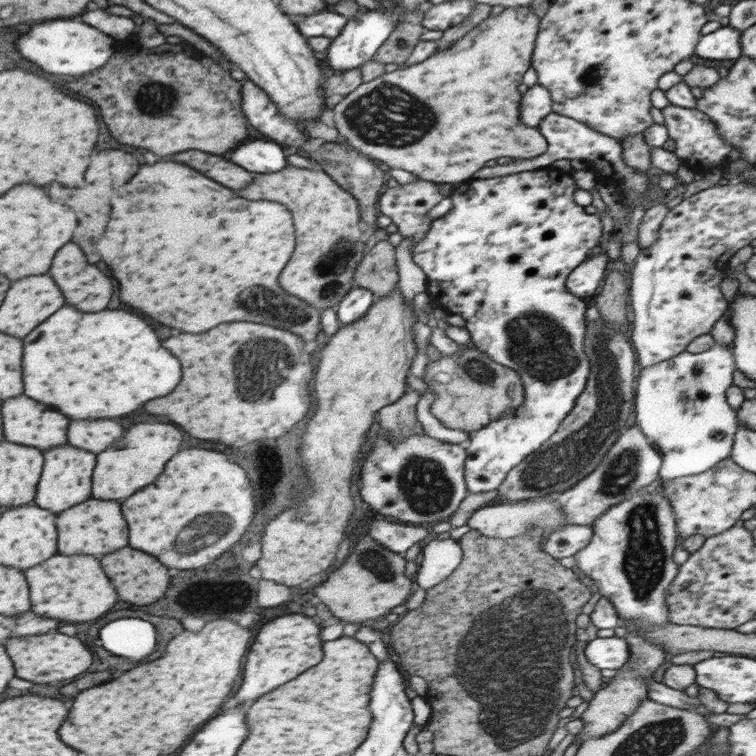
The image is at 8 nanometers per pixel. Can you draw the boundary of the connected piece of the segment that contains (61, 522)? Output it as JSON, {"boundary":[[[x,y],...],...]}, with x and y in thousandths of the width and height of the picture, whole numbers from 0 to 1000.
{"boundary":[[[118,659],[75,681],[77,730],[79,733],[122,733],[135,738],[143,728],[159,728],[169,720],[169,693],[161,683],[159,664]]]}

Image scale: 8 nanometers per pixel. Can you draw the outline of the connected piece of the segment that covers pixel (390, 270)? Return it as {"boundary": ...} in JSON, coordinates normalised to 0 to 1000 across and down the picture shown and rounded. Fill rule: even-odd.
{"boundary":[[[511,312],[497,313],[476,344],[467,368],[470,378],[489,384],[497,396],[519,389],[519,384],[525,380],[528,365],[524,328],[512,319]]]}

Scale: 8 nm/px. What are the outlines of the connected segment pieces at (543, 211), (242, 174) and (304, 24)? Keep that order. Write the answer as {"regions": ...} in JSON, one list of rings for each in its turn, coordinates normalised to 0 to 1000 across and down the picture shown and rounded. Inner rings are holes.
{"regions":[[[[724,220],[720,224],[705,226],[687,228],[663,233],[656,235],[643,237],[623,237],[614,245],[604,245],[595,254],[599,265],[598,275],[593,282],[577,291],[569,290],[567,282],[577,275],[586,262],[582,257],[581,247],[577,241],[569,241],[554,237],[548,242],[521,245],[516,249],[508,247],[501,258],[503,269],[501,278],[504,284],[519,290],[519,295],[526,300],[526,307],[532,313],[540,315],[546,328],[546,344],[554,357],[561,358],[565,366],[565,388],[571,399],[578,402],[581,415],[598,417],[607,415],[616,425],[616,435],[620,437],[623,451],[628,455],[630,462],[635,467],[643,468],[651,478],[664,481],[671,487],[681,489],[692,505],[694,513],[694,530],[690,537],[680,544],[672,544],[661,556],[655,556],[620,575],[622,590],[616,593],[615,619],[615,642],[622,652],[648,651],[648,648],[659,648],[659,644],[667,638],[671,631],[671,624],[675,624],[681,616],[685,616],[700,601],[709,598],[716,590],[738,569],[739,561],[754,548],[759,540],[763,526],[772,519],[779,495],[780,476],[772,468],[772,451],[775,442],[775,411],[778,405],[770,394],[754,390],[749,384],[749,370],[753,362],[767,349],[771,349],[778,339],[782,339],[791,331],[791,321],[796,315],[798,298],[795,288],[791,284],[775,283],[772,274],[759,267],[759,254],[765,246],[759,241],[759,234],[754,228],[741,224],[734,224],[730,220]]],[[[249,198],[249,201],[238,201],[238,204],[230,204],[225,206],[230,214],[243,214],[246,220],[254,220],[257,225],[267,228],[270,233],[291,241],[294,246],[302,246],[302,249],[310,249],[310,251],[317,251],[323,249],[333,235],[336,230],[331,230],[328,225],[291,209],[291,206],[283,206],[283,204],[270,204],[265,198]]],[[[434,13],[385,22],[386,29],[405,52],[413,49],[443,52],[460,29],[455,21]]]]}

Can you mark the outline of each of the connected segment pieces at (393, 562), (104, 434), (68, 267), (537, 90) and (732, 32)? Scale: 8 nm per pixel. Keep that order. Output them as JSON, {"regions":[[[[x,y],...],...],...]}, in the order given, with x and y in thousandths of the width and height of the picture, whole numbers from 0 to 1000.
{"regions":[[[[484,709],[474,714],[458,743],[429,772],[415,778],[415,786],[426,791],[442,815],[468,825],[489,825],[500,815],[532,799],[549,782],[546,766],[536,759],[537,747],[532,733],[513,728],[492,710]]],[[[95,556],[90,566],[90,585],[124,601],[138,598],[148,585],[161,577],[164,566],[151,556]]],[[[90,323],[90,325],[85,325],[85,331],[79,331],[79,336],[74,336],[74,352],[69,352],[69,368],[74,368],[74,373],[79,373],[79,378],[85,378],[85,389],[90,389],[87,402],[106,405],[108,413],[138,410],[143,405],[148,389],[153,389],[153,373],[148,373],[148,368],[143,368],[143,362],[138,362],[138,357],[132,357],[132,352],[114,349],[114,341],[111,341],[106,325],[101,325],[101,323]]],[[[716,111],[701,115],[692,124],[688,143],[689,160],[696,167],[712,169],[716,157],[731,148],[728,120]]],[[[963,34],[933,45],[921,60],[919,71],[939,79],[974,79],[981,73],[978,40]]]]}

